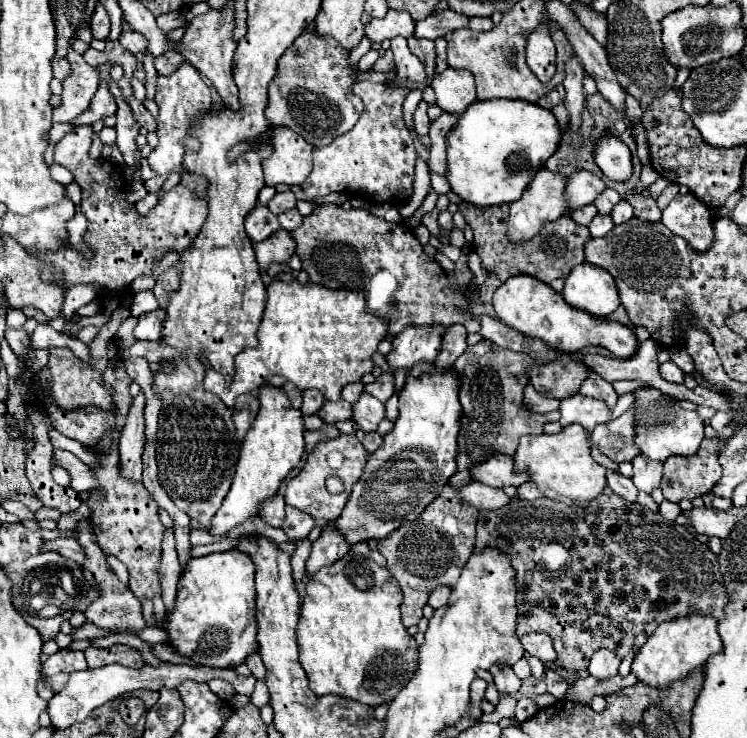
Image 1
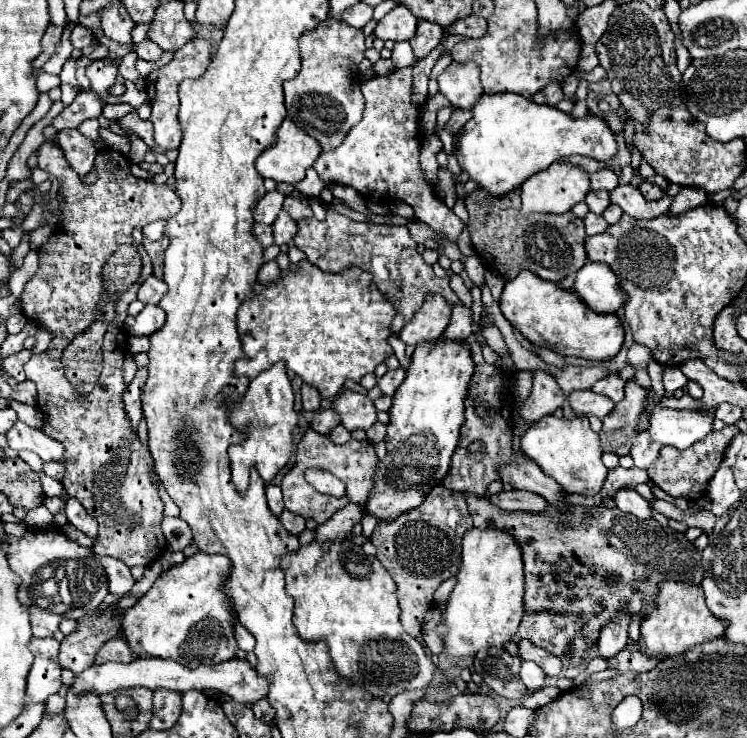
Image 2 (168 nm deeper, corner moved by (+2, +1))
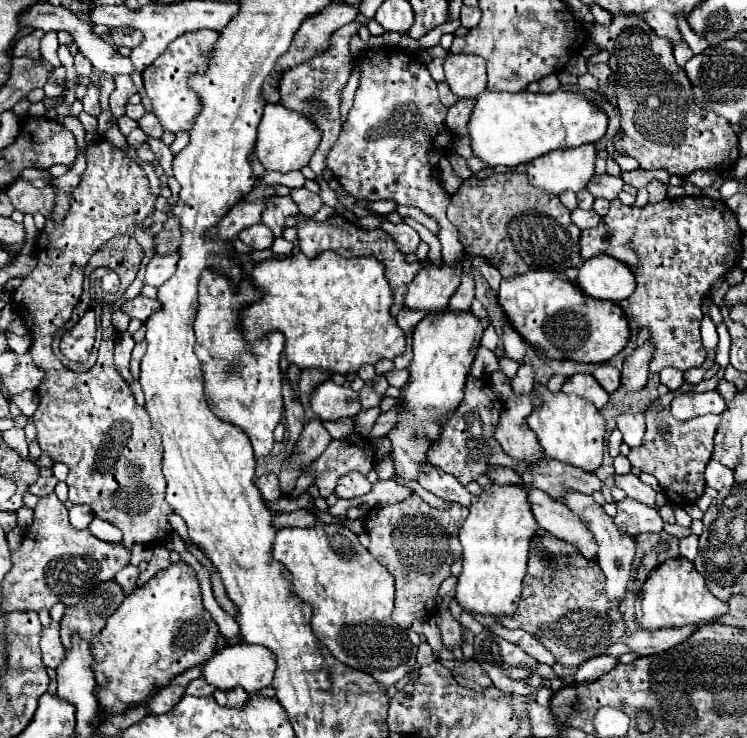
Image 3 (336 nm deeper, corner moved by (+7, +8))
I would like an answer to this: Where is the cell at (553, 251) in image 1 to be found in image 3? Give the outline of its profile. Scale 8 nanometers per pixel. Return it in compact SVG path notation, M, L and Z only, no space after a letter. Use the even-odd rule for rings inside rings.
M495 172L483 180L471 176L461 184L461 188L451 196L447 208L449 222L459 230L459 242L467 256L479 256L501 272L503 278L513 278L529 270L567 270L581 262L579 256L579 234L581 230L573 224L571 212L559 202L557 196L551 196L547 204L535 202L535 188L529 184L525 174Z

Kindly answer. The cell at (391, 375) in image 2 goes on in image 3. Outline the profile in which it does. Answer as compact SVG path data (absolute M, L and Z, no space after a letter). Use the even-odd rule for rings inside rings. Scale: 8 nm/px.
M405 368L405 370L391 370L391 372L385 374L385 378L387 378L387 382L389 382L391 386L403 388L403 386L407 384L407 380L409 380L409 370L407 370L407 368Z

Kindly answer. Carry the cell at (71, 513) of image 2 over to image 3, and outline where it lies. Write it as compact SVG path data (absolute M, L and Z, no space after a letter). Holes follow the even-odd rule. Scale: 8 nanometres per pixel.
M87 504L73 505L69 509L69 520L75 528L87 528L93 520L93 510Z

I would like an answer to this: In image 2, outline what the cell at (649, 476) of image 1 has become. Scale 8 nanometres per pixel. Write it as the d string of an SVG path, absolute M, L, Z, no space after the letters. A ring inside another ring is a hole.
M642 431L642 433L636 437L634 447L630 449L630 455L632 455L632 459L634 459L634 465L636 465L638 469L644 469L644 471L646 471L650 465L654 465L654 461L658 459L658 453L660 453L660 445L654 443L646 431Z

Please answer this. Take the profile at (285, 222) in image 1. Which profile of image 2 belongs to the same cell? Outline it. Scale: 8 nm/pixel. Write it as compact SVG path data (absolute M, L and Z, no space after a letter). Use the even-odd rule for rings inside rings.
M286 197L284 199L284 211L294 219L306 219L306 217L312 217L312 211L310 211L310 205L308 205L308 199L294 199L294 197Z

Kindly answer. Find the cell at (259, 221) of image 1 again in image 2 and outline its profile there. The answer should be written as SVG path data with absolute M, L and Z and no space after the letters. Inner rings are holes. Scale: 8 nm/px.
M254 223L254 237L258 239L258 243L262 243L262 247L268 247L274 243L272 227L264 225L264 223Z

